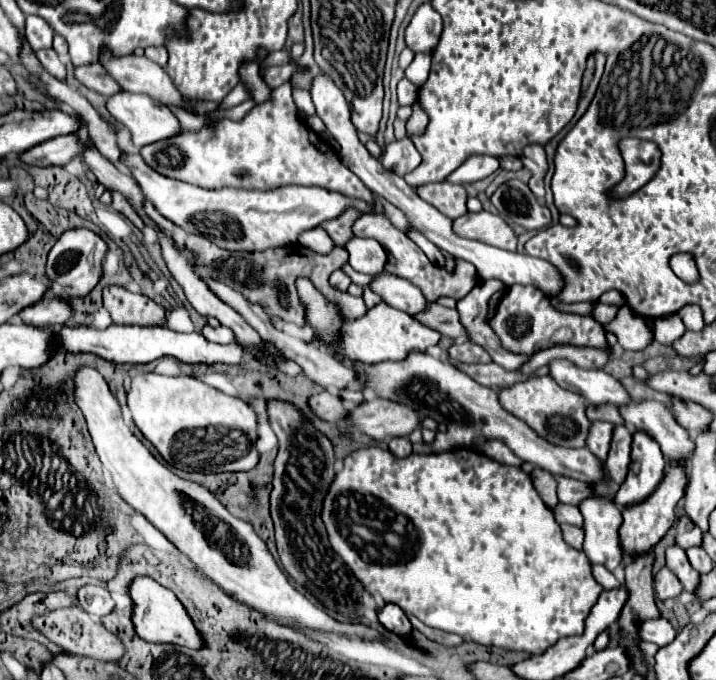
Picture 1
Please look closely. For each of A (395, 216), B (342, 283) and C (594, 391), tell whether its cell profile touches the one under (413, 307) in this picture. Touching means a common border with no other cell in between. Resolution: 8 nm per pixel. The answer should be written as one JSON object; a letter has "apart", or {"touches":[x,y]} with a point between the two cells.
{"A":"apart","B":"apart","C":"apart"}

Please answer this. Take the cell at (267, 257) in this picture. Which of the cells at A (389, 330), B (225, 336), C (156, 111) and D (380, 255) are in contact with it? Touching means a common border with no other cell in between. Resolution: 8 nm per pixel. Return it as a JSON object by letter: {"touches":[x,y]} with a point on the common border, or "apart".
{"A":{"touches":[357,317]},"B":"apart","C":"apart","D":{"touches":[347,254]}}

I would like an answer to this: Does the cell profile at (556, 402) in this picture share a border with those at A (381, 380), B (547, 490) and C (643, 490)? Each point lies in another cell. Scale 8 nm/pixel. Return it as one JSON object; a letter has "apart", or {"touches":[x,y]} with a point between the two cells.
{"A":{"touches":[532,428]},"B":"apart","C":"apart"}

